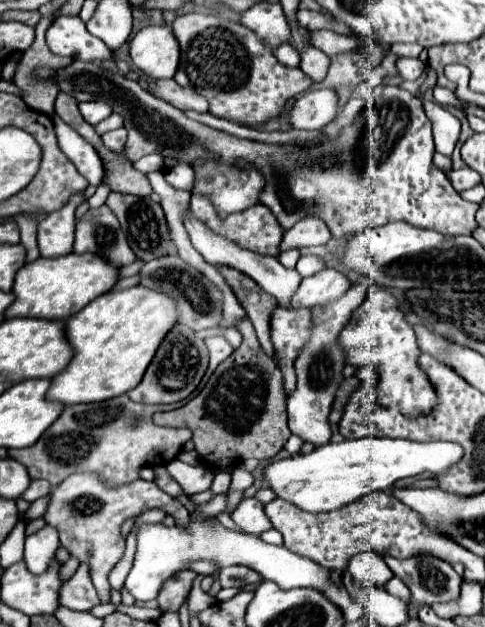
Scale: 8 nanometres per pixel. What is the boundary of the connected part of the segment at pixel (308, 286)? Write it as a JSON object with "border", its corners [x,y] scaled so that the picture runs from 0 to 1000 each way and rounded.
{"border":[[[672,426],[668,432],[619,448],[619,455],[598,480],[598,490],[619,493],[619,490],[668,486],[668,483],[689,480],[701,470],[709,470],[718,464],[718,458],[722,458],[722,448],[705,435]]]}

